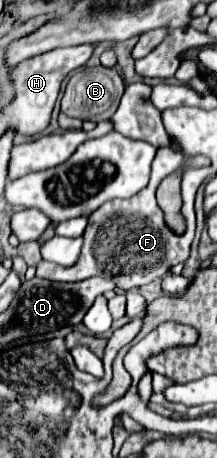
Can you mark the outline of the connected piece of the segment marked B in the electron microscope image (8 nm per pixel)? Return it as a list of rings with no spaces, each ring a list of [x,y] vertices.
[[[86,68],[76,72],[66,86],[66,92],[62,96],[62,112],[72,116],[72,118],[82,118],[82,120],[108,120],[116,108],[118,102],[122,98],[124,92],[124,82],[120,78],[120,74],[114,68]]]

